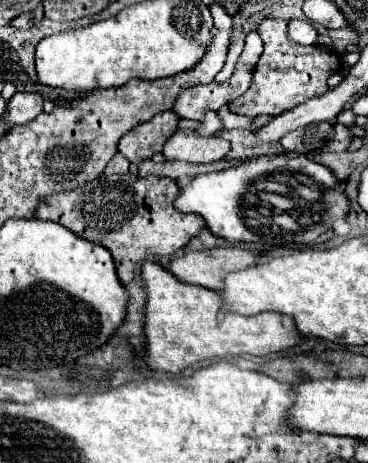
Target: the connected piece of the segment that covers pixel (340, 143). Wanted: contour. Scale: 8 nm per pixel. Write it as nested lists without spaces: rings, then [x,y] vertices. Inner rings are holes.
[[[334,123],[332,127],[334,127],[334,135],[332,135],[330,141],[324,143],[324,145],[328,145],[326,151],[346,151],[350,141],[352,141],[352,133],[340,123]]]

